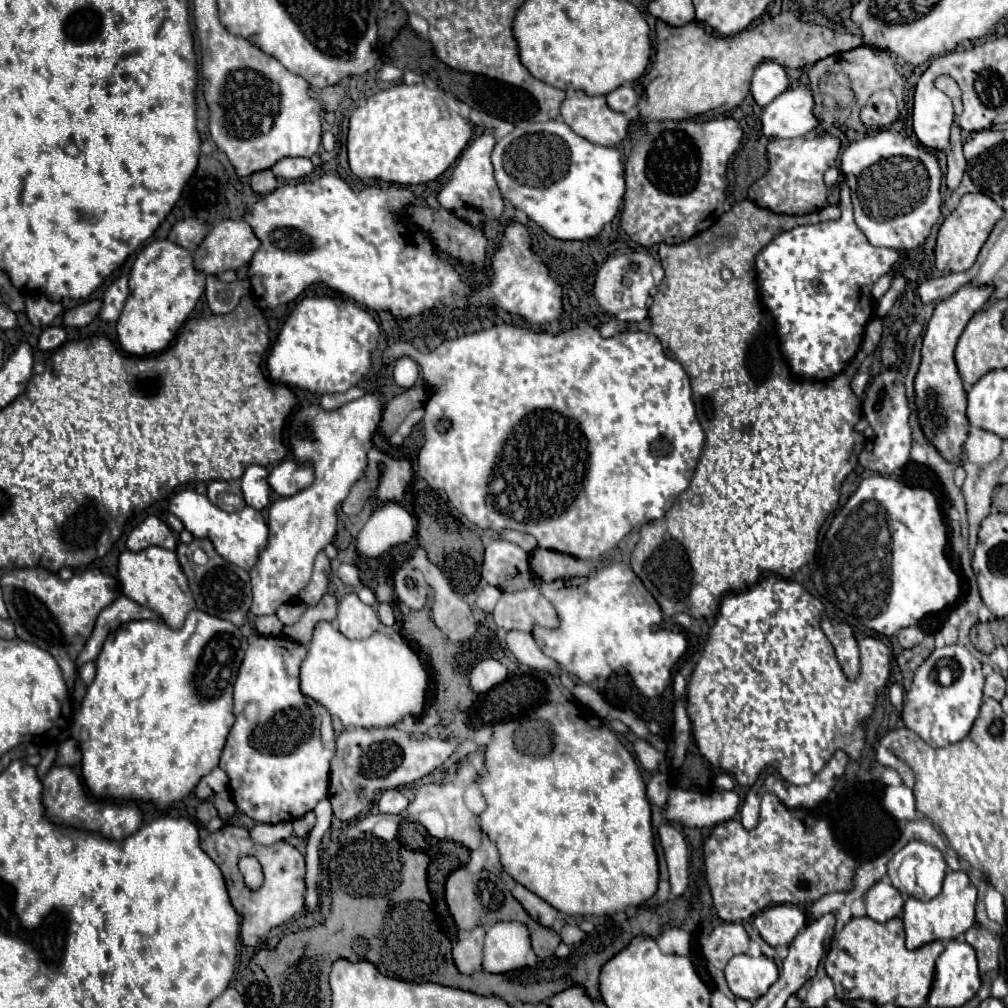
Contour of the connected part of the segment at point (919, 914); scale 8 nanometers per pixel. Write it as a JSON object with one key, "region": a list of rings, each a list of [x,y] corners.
{"region":[[[949,872],[943,880],[943,890],[931,900],[917,900],[909,898],[903,908],[903,922],[907,934],[907,948],[919,948],[933,940],[953,940],[959,934],[967,932],[967,928],[975,922],[975,898],[977,888],[971,884],[965,872]]]}

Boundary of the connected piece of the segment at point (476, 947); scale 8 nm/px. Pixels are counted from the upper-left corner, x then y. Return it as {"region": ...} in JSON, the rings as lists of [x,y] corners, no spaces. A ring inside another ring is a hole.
{"region":[[[477,926],[463,940],[457,940],[453,946],[453,960],[461,974],[473,974],[481,970],[481,948],[483,948],[485,928]]]}

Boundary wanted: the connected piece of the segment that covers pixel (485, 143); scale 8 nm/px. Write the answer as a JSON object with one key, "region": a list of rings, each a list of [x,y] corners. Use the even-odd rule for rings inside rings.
{"region":[[[481,134],[475,140],[471,140],[469,146],[457,158],[451,180],[439,192],[439,204],[443,208],[447,208],[457,218],[465,220],[467,224],[473,224],[476,228],[498,220],[504,210],[503,198],[499,194],[499,188],[497,188],[494,178],[493,164],[491,164],[491,150],[493,150],[495,142],[497,140],[493,134]]]}

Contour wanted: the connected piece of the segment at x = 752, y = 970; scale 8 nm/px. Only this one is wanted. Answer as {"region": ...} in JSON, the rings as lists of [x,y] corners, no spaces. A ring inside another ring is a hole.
{"region":[[[737,954],[725,966],[725,978],[731,992],[749,1002],[761,998],[777,980],[777,974],[779,970],[775,960],[767,956],[753,958],[749,954]]]}

